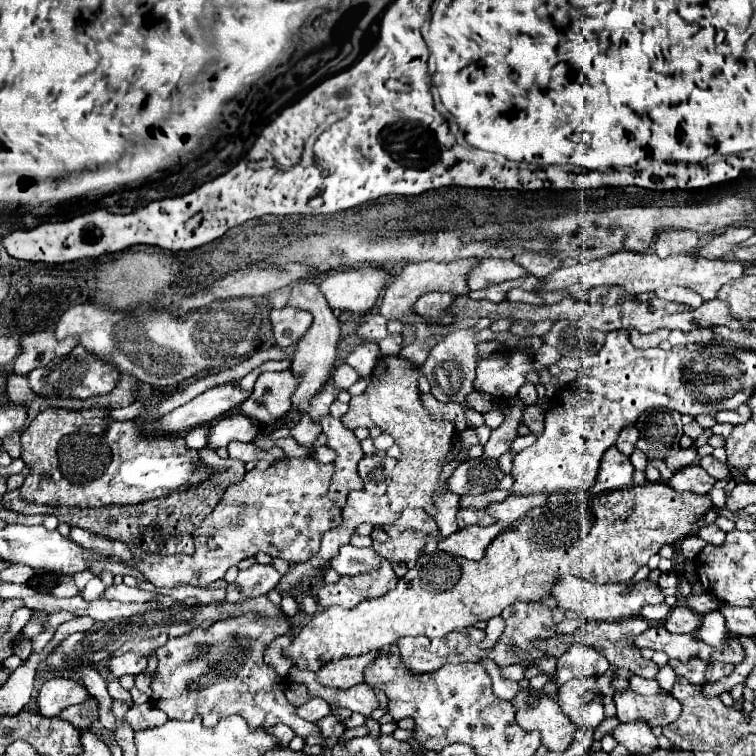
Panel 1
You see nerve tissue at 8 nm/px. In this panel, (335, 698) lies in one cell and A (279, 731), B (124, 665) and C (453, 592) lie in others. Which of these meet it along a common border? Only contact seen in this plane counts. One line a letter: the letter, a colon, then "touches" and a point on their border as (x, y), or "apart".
A: apart
B: apart
C: touches (304, 669)

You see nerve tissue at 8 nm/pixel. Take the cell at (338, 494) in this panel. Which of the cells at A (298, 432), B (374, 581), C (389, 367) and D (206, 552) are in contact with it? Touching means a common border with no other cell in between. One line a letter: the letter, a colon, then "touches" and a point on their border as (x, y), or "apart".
A: touches (317, 425)
B: apart
C: touches (345, 426)
D: touches (328, 488)

